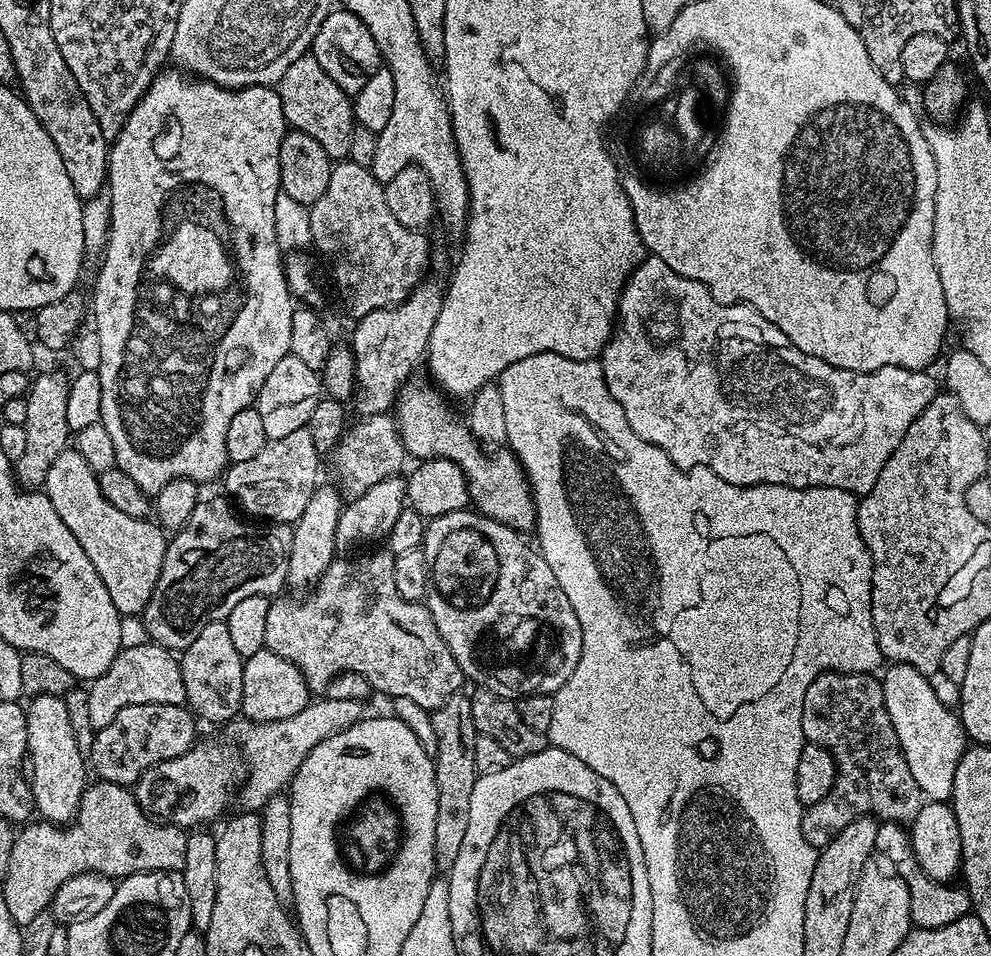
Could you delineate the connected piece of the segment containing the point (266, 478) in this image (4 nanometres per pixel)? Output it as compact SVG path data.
M299 428L286 434L286 438L268 441L254 458L232 464L223 473L223 491L245 515L290 526L300 520L302 511L306 510L307 503L321 483L320 460L322 453L315 448L314 441L310 438L310 430Z

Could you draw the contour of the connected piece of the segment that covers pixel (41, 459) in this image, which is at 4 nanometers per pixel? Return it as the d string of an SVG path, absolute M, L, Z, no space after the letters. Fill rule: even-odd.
M44 372L31 381L26 397L27 415L24 422L26 430L26 450L22 458L14 461L14 475L17 485L24 490L36 490L46 482L54 458L62 454L70 444L70 433L66 426L66 394L69 377L60 372Z

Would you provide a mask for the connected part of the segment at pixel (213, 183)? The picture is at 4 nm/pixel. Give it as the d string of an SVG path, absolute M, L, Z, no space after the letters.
M180 70L168 71L161 71L156 79L152 81L151 86L144 92L144 97L136 103L134 110L126 118L122 130L117 134L115 140L111 141L108 150L106 190L112 196L112 225L108 231L108 243L102 253L104 265L101 266L100 273L96 276L96 285L92 288L92 296L90 292L90 316L91 319L92 316L96 319L94 329L98 334L99 344L102 346L102 360L99 368L100 381L102 382L100 423L106 426L106 430L110 430L110 438L114 438L116 467L126 474L130 474L130 478L134 478L134 482L138 482L138 486L143 492L149 494L157 494L168 482L175 479L190 479L203 482L203 480L214 479L216 475L217 479L229 467L230 461L226 452L226 430L230 430L230 422L233 421L234 416L240 410L246 410L255 405L256 395L262 390L262 382L266 382L266 374L270 374L270 370L274 370L274 366L278 366L278 362L282 362L282 358L289 355L291 316L294 309L294 297L288 291L288 279L284 277L285 261L282 259L280 243L274 230L274 202L279 198L282 191L280 186L280 147L284 141L286 131L286 121L279 91L275 87L263 84L255 84L249 88L219 88L217 84L213 84L210 80L195 80L189 78Z

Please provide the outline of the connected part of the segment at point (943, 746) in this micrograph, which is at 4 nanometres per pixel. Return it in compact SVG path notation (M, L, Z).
M892 664L886 668L883 669L884 676L880 680L882 698L886 714L890 714L894 734L898 734L906 766L910 766L914 782L918 782L921 793L929 801L951 801L954 770L958 770L958 762L966 751L964 726L959 715L953 709L951 712L940 701L939 694L928 681L931 679L925 673L914 670L914 666L909 664Z

